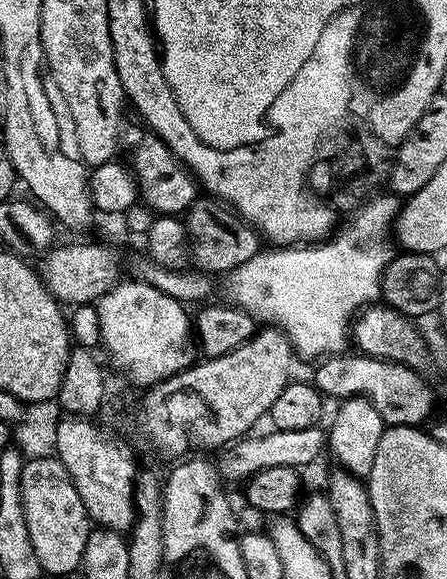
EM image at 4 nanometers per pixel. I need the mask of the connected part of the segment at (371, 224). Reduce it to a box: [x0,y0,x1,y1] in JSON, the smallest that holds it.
[224,195,399,361]

